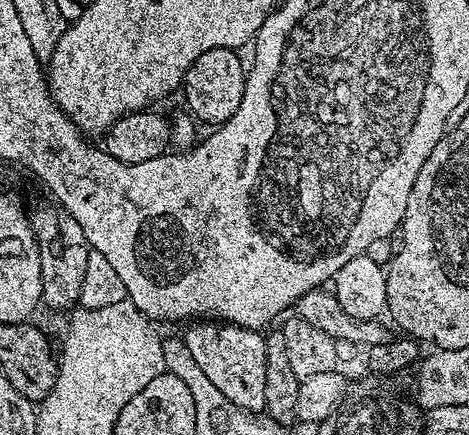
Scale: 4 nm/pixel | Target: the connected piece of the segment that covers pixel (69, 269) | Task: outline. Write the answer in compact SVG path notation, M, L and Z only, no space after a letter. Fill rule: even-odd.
M61 207L42 208L30 216L30 228L36 234L40 254L40 282L42 283L42 304L54 312L69 313L78 304L80 285L84 282L84 269L88 266L91 252L80 222L72 218Z

